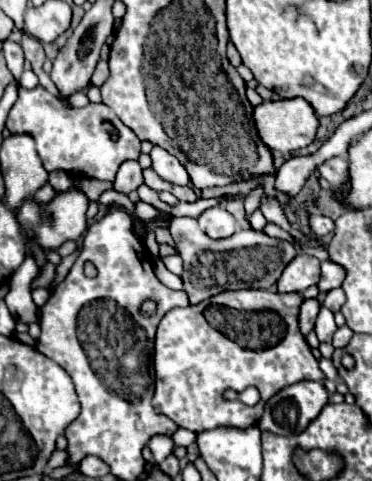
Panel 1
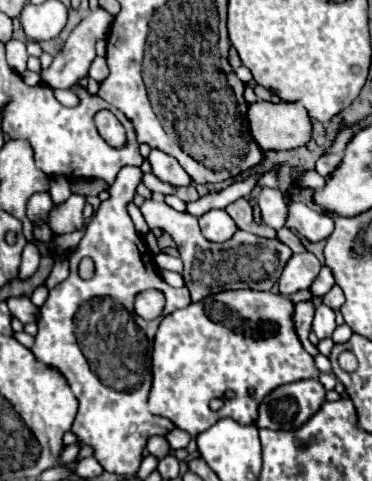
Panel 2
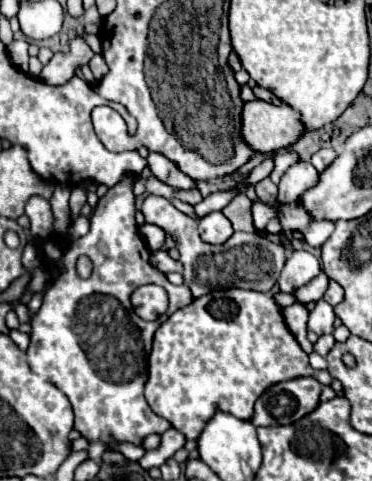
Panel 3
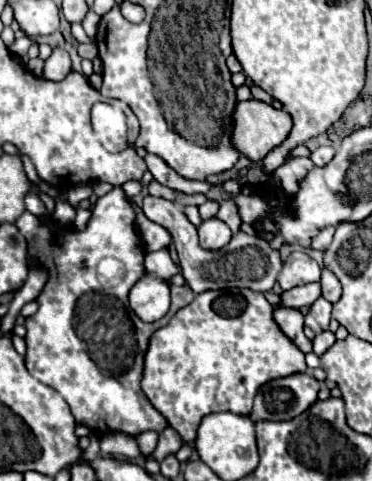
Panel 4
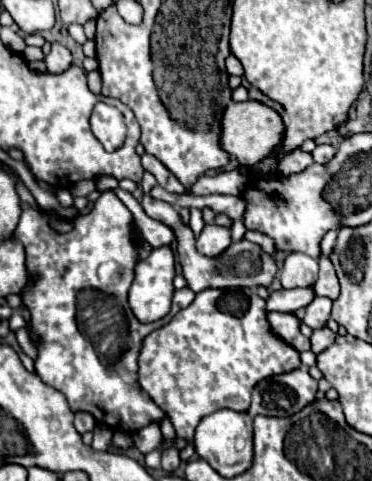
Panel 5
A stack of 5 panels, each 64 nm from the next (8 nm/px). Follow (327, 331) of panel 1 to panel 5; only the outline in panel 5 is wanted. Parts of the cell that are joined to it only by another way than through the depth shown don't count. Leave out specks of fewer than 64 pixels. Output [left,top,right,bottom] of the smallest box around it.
[302,298,332,330]

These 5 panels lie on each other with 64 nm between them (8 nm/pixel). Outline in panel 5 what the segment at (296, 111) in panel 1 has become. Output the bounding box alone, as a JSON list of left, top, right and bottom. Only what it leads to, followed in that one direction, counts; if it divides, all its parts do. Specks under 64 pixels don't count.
[222,100,286,166]

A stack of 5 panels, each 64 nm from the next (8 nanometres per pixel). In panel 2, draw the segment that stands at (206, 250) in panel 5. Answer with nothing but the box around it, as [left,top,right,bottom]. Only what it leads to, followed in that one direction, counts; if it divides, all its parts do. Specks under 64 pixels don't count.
[198,210,238,242]

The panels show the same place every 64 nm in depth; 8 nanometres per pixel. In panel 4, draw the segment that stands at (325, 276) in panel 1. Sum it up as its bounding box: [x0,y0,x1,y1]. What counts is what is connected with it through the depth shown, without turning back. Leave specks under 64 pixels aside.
[282,282,322,308]

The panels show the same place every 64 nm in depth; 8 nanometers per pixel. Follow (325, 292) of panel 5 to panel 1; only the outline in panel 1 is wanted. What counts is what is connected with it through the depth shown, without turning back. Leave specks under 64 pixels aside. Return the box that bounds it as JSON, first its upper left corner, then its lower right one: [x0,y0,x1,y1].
[324,288,344,312]

